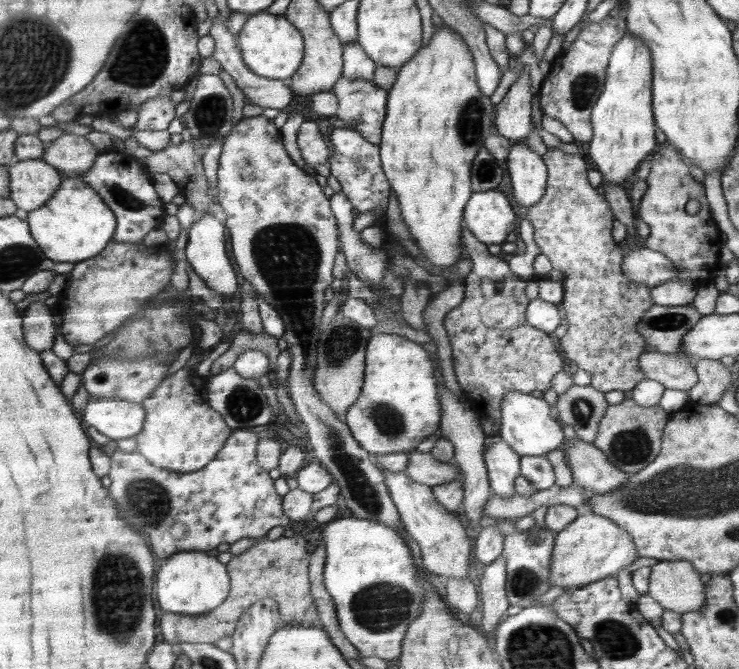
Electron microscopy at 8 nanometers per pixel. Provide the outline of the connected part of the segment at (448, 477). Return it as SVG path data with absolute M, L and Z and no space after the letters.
M414 451L414 454L408 454L408 466L406 466L404 473L409 475L414 482L429 487L454 480L463 480L461 469L456 464L440 462L430 452Z

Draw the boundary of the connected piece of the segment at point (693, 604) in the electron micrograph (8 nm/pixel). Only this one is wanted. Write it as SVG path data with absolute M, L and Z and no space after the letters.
M686 560L660 561L652 567L648 596L665 611L681 616L699 612L707 602L700 571Z

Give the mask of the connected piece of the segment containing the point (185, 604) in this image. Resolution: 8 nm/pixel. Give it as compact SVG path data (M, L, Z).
M182 552L164 562L164 568L158 576L158 598L160 607L170 613L200 616L215 610L228 597L232 580L228 578L228 568L220 564L216 557L205 552Z

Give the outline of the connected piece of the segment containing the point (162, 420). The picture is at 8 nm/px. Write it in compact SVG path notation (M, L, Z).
M185 366L170 375L158 392L144 402L149 411L144 431L138 435L136 450L165 469L189 473L204 469L224 448L234 431L226 418L211 407L207 400L207 378L198 375L195 368Z

